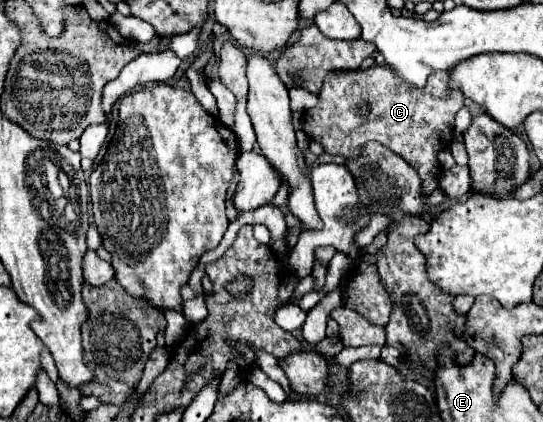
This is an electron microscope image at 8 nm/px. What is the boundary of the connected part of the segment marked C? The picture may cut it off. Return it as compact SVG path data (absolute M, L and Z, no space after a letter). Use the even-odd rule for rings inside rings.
M374 63L366 71L330 73L318 93L316 107L304 113L304 133L318 141L330 155L351 159L360 154L362 143L378 141L408 161L422 181L422 195L430 195L438 187L442 167L438 163L440 149L454 139L454 117L464 107L460 91L448 93L448 71L430 75L424 87L412 87L394 77L392 67ZM360 103L368 103L368 115L360 113Z

